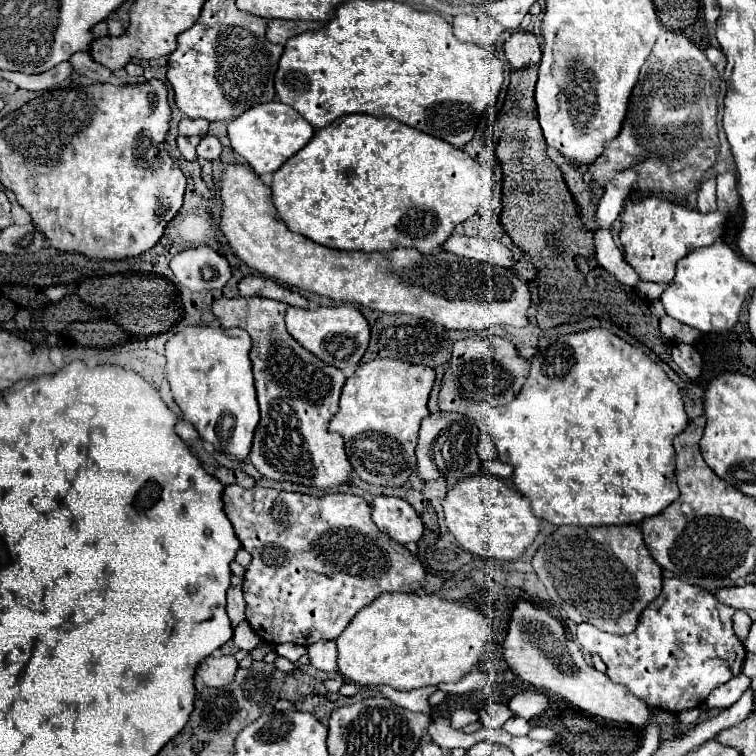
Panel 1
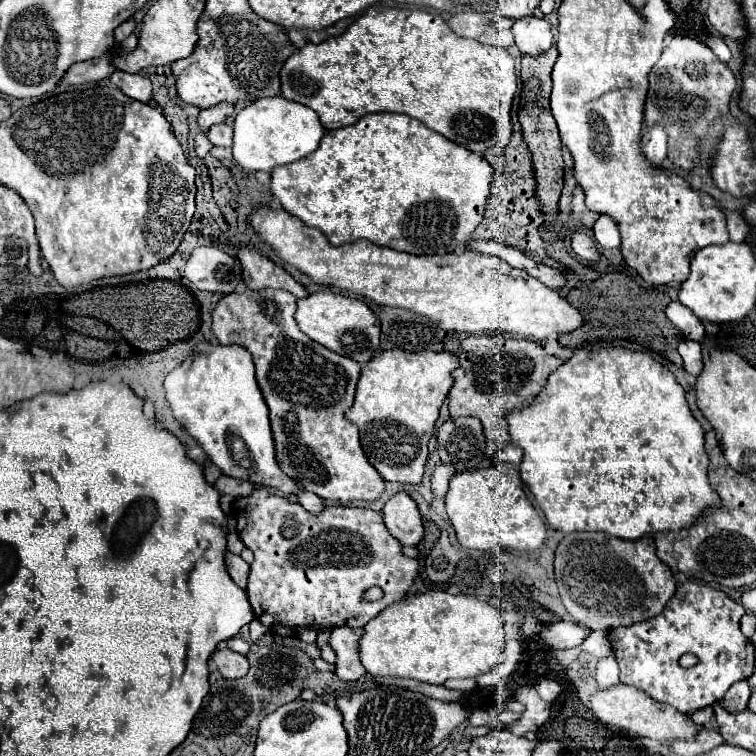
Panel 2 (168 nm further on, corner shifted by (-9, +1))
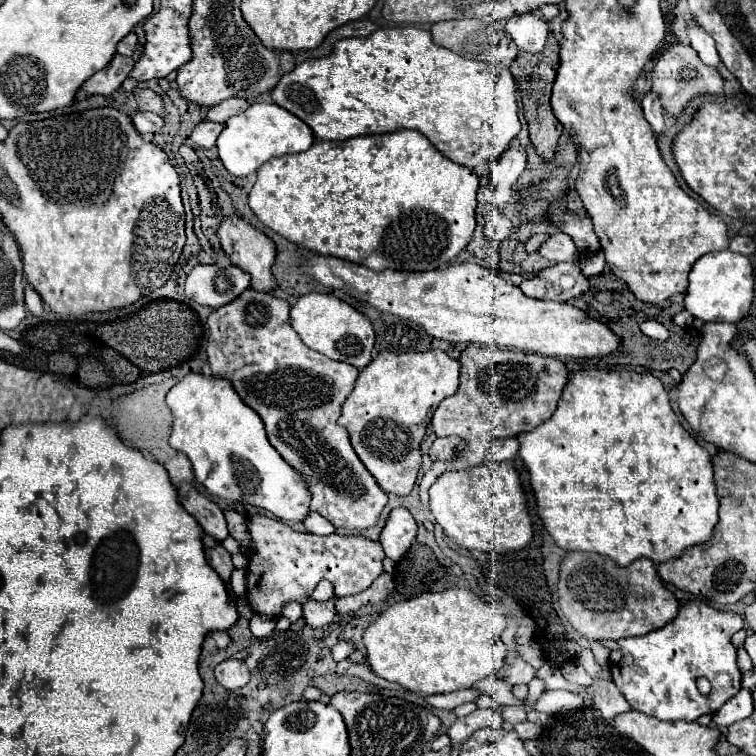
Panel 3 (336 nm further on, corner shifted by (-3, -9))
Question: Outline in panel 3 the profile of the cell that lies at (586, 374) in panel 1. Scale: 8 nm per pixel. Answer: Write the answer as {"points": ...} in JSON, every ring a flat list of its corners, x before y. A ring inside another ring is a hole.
{"points":[[630,368,613,369,613,371,601,371,601,369,581,369,575,375,571,375,569,383,563,387,563,395,559,399,557,411,539,427,535,427,531,433,519,435,519,457,525,465,525,469,531,475,531,487,537,499,537,513,543,519,545,529,553,537,553,541,565,549,565,551,591,551,611,557,619,567,631,565,639,557,647,557,653,563,663,563,673,557,679,557,687,547,705,543,711,537,713,527,717,525,717,509,719,501,715,495,713,485,713,469,711,469,711,455,705,447,701,447,689,431,683,429,677,415,671,409,669,395,663,387,663,383,652,373,637,373]]}

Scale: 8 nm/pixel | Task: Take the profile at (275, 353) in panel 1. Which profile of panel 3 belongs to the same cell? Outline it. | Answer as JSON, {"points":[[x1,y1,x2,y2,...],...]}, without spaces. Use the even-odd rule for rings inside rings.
{"points":[[247,289,233,303,215,309,209,323,209,343,207,357,213,375,227,377,241,399,259,413,265,423,267,437,275,451,303,475,305,485,311,493,311,509,329,519,335,527,347,529,365,529,373,527,379,519,381,509,387,503,387,495,381,491,373,475,365,469,361,459,355,455,345,427,337,423,341,417,341,407,349,393,353,391,359,369,347,363,329,361,325,355,309,349,299,335,289,325,289,303,269,293,257,293]]}

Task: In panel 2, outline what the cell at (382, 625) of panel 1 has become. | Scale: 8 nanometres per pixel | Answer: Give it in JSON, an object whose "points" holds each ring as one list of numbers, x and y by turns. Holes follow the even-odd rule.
{"points":[[437,589,425,591,389,605,381,613,381,617,371,619,365,625,363,639,359,641,359,653,363,667,371,675,405,677,433,685,443,685,447,679,453,677,479,677,501,663,505,657,503,617,493,605,489,605,487,601,479,601,477,597,469,597,463,593,451,595]]}

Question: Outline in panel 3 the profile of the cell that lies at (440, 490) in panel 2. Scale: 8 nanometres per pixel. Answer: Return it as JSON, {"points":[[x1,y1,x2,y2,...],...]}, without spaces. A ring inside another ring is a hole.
{"points":[[469,345,461,351,461,377,459,391,453,397,443,399,443,403,435,409,431,429,437,437,459,435,467,441,465,455,459,461,439,461,433,463,431,469,423,475,419,483,421,503,429,509,429,487,443,475,445,471,469,469,487,461,487,447,493,439,515,437,519,433,533,431,545,423,561,397,561,391,569,379,569,371,563,361,553,357,543,357,525,351,509,351,509,349,489,349,483,345]]}

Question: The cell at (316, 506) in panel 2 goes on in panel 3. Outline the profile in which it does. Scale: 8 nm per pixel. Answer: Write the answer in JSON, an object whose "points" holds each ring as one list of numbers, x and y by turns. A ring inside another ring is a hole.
{"points":[[315,511,307,513,303,525,305,525,305,529,309,533,319,533,319,535,331,535,331,533,335,533,335,527,329,521,325,521,325,517,317,515]]}

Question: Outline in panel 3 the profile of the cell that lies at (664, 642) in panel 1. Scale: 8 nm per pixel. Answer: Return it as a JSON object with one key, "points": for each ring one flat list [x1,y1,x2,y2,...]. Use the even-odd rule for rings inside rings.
{"points":[[691,599,689,603,679,607,679,613,673,621,669,621,663,629,641,637,619,639,619,649,611,651,609,667,615,685,631,705,641,713,653,715,657,719,681,719,681,721,695,721,705,713,715,713,727,699,731,699,741,689,741,671,737,667,737,651,731,643,735,631,743,629,743,619,731,611,717,611,715,607],[697,677,707,677,711,683,711,693,701,695,695,681]]}

